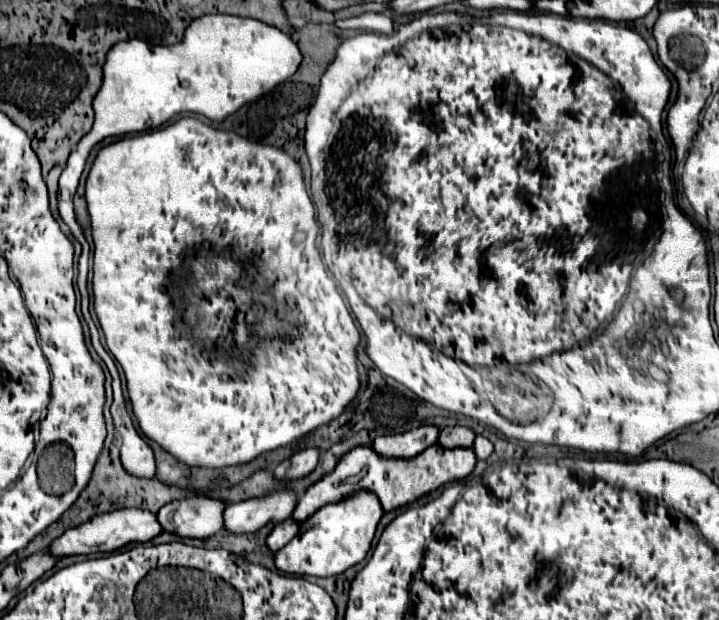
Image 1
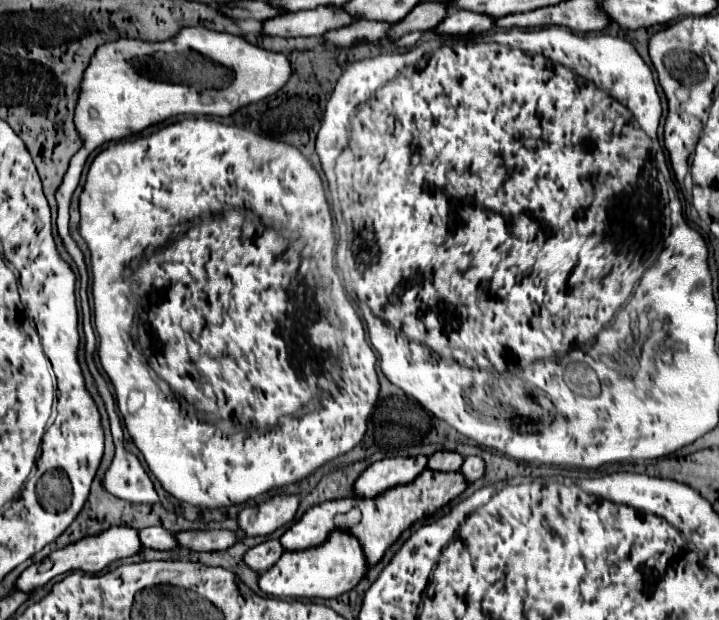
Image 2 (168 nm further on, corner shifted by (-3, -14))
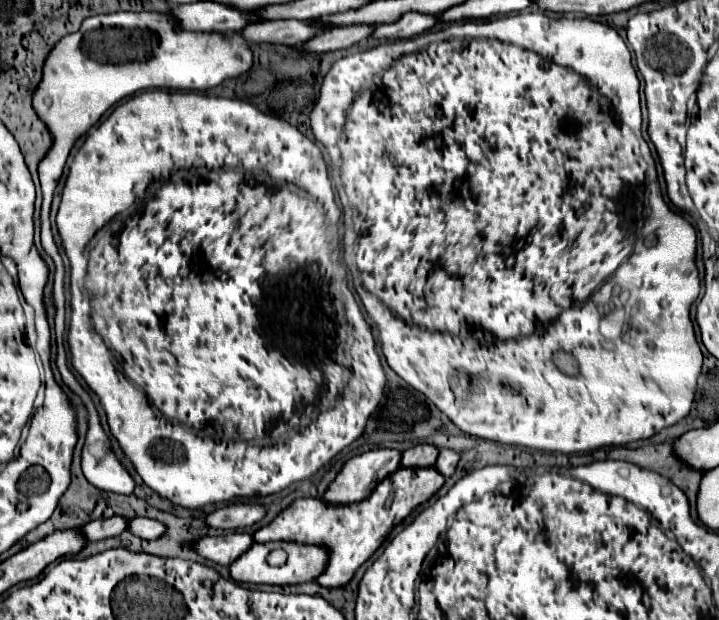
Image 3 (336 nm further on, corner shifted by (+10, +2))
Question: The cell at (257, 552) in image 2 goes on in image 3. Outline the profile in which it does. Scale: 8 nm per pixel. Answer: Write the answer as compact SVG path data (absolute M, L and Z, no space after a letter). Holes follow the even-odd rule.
M227 532L221 536L203 536L191 544L201 558L211 560L221 566L229 566L239 554L243 554L253 544L251 534L247 532Z

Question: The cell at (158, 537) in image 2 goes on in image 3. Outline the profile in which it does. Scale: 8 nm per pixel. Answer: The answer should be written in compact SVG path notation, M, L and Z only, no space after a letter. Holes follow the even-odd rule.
M113 516L107 520L91 520L79 528L79 532L87 538L87 542L97 542L97 540L119 536L123 530L127 530L127 520L121 516Z

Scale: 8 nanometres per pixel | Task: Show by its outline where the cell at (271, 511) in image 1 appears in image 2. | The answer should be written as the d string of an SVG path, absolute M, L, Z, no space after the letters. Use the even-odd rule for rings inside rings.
M186 530L178 534L178 542L184 548L190 550L206 550L206 552L214 552L214 550L228 550L232 548L238 540L244 538L244 532L236 530Z

